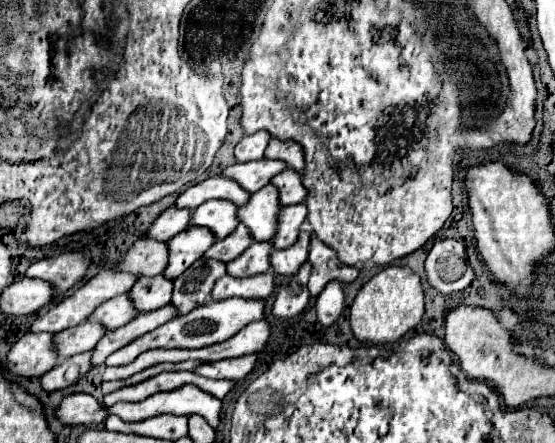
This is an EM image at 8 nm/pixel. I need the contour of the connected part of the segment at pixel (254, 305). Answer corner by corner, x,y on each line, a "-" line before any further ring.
228,298
228,300
218,300
218,302
198,306
192,312
166,322
162,328
156,328
154,332
144,334
142,338
136,338
128,346
110,354
106,358
106,366
126,366
138,354
152,350
152,348
204,348
210,344
218,344
226,338
232,338
234,334
238,334
238,330
242,330
242,326
262,320
264,306
266,306
264,300
246,300
246,298

